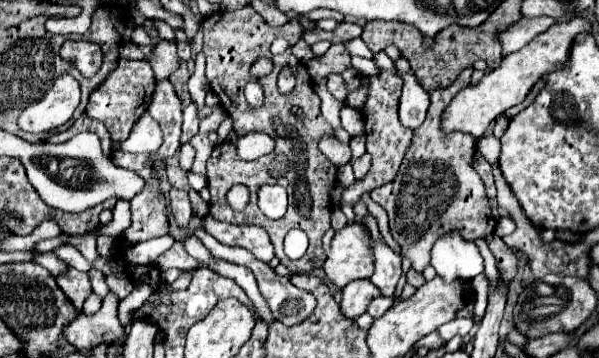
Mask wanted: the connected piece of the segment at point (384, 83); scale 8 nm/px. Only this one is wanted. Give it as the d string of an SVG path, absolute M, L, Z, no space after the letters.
M374 58L376 66L382 68L382 74L370 80L370 96L366 102L366 110L362 110L362 116L366 118L366 152L372 156L372 166L368 170L368 174L360 180L356 180L354 184L350 184L348 188L344 188L342 194L342 202L354 204L358 202L358 198L366 192L372 192L376 186L382 186L386 182L390 182L394 178L394 174L398 172L398 166L402 162L402 154L406 154L406 146L410 146L410 138L412 138L412 130L404 128L398 120L398 102L400 102L400 94L402 94L402 80L396 76L396 68L394 62L390 58Z

